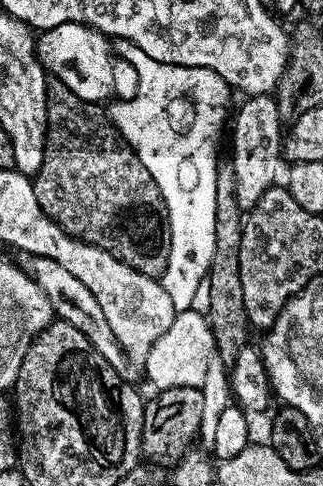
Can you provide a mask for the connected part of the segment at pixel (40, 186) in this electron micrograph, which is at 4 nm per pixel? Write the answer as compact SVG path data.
M56 80L45 91L49 125L45 155L39 172L31 178L39 208L72 238L103 248L148 278L160 279L167 268L171 236L159 184L98 103L75 96Z

